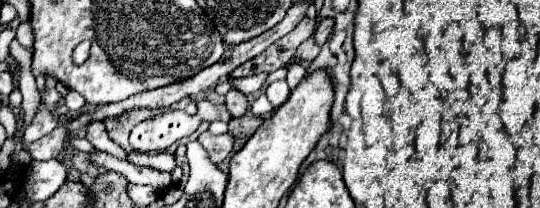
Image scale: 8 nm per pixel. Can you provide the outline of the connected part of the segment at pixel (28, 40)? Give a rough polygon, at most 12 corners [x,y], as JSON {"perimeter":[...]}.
{"perimeter":[[24,21],[16,29],[16,39],[32,49],[34,35],[30,23]]}

